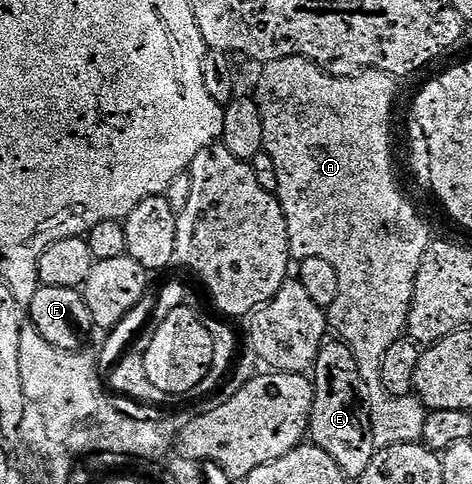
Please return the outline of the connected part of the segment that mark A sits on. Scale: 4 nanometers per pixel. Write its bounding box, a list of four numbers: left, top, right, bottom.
[254,58,430,448]

